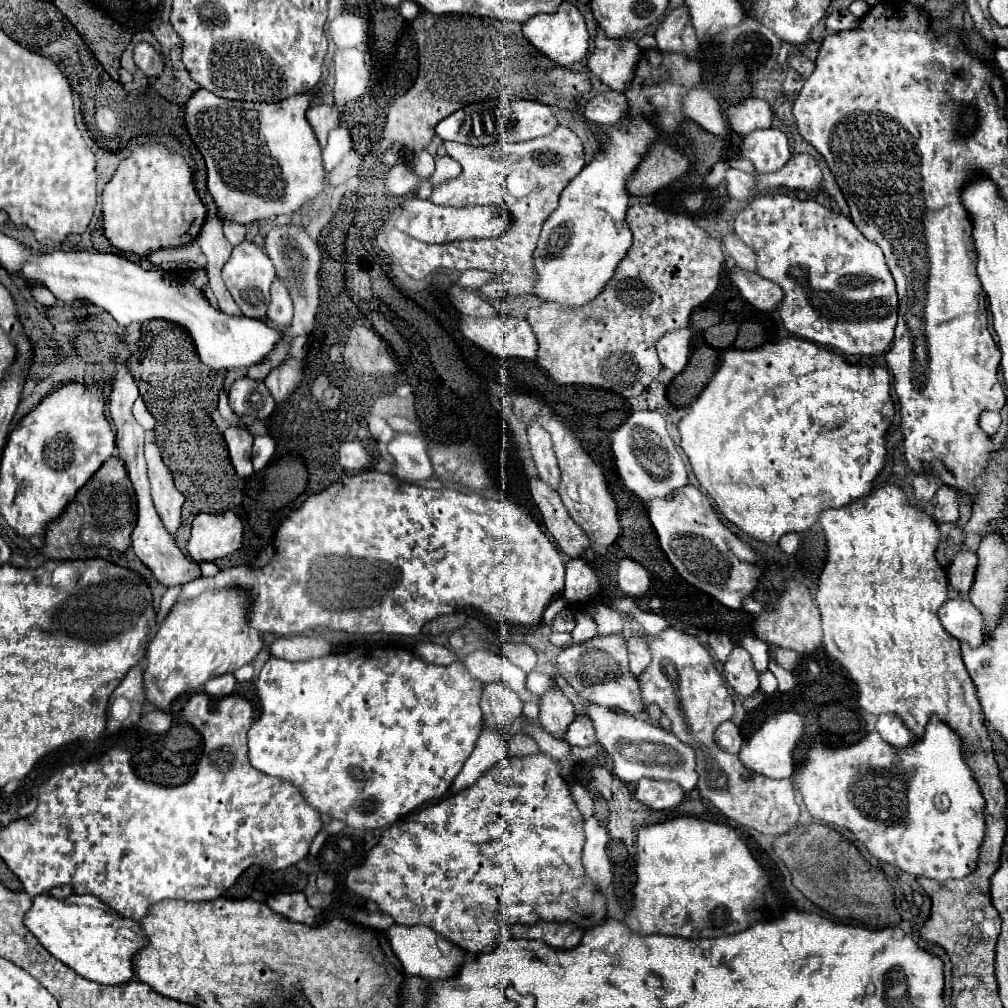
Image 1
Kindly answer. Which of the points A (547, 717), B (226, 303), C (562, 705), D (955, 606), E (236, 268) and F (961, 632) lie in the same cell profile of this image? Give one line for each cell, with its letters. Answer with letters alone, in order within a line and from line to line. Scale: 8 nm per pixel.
A C
B
D F
E

